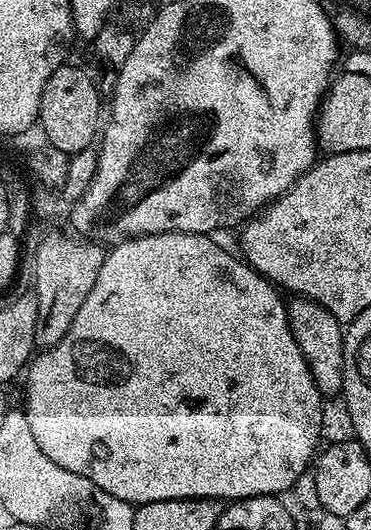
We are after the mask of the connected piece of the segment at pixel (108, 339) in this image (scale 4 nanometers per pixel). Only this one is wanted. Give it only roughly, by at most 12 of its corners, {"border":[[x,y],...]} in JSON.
{"border":[[203,233],[106,252],[27,366],[51,463],[134,507],[288,494],[323,398]]}

